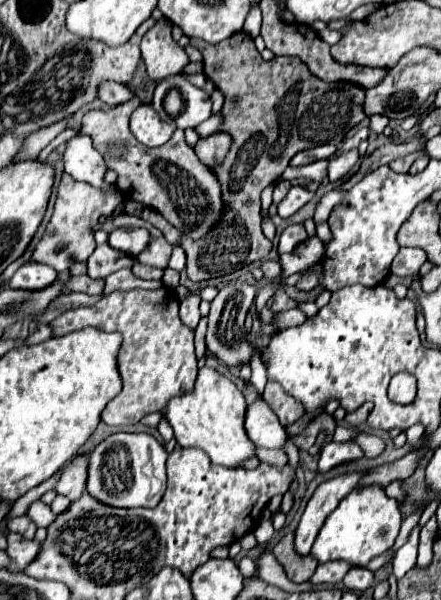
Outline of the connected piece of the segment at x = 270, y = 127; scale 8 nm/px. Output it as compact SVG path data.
M243 31L227 37L225 41L217 43L217 45L209 45L201 39L191 39L191 45L197 47L203 55L205 75L225 95L225 105L223 105L225 121L221 125L221 131L227 131L233 135L233 145L231 145L229 155L225 157L223 165L219 165L219 169L215 171L215 175L219 177L219 181L223 185L223 199L227 201L227 217L223 217L223 221L219 221L219 225L203 241L193 241L193 239L179 239L179 229L175 229L169 223L163 223L163 215L151 207L129 201L125 205L125 213L147 219L157 229L163 231L165 239L171 245L181 245L187 253L187 267L185 267L187 277L191 281L205 281L205 279L233 273L249 263L261 261L269 255L271 241L261 231L261 199L259 199L261 191L285 171L285 167L289 165L289 161L295 153L323 145L323 143L341 145L347 131L351 127L355 127L359 121L363 121L367 115L363 109L365 89L361 85L351 83L351 81L339 81L339 89L337 89L337 83L329 83L329 81L315 77L299 57L275 57L271 61L265 61L259 55L259 51L255 49L253 37L249 37Z

